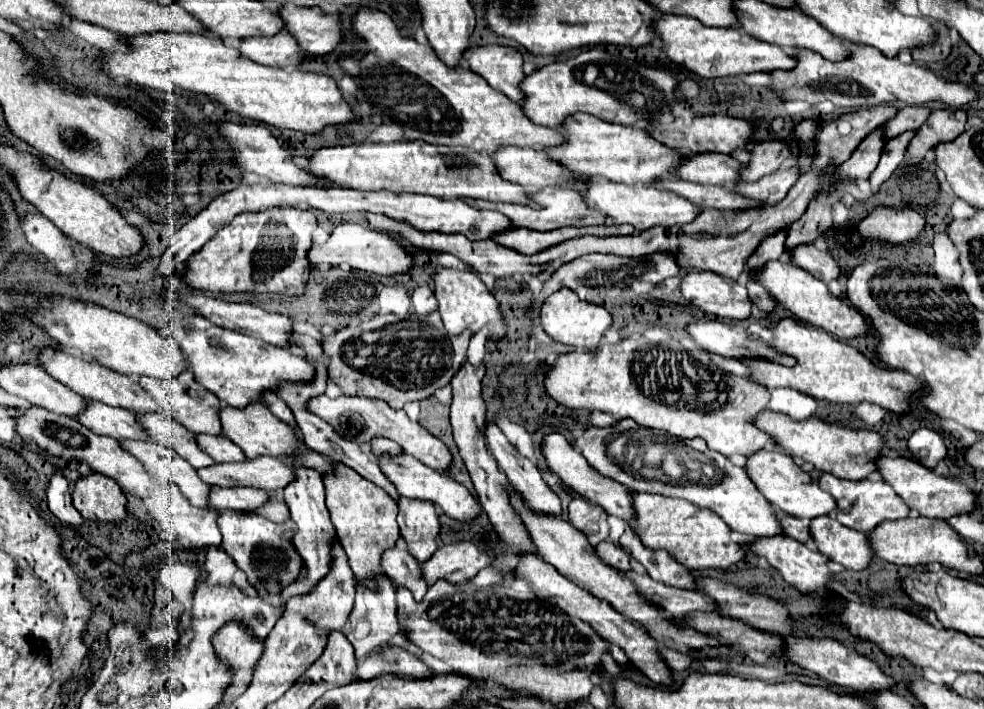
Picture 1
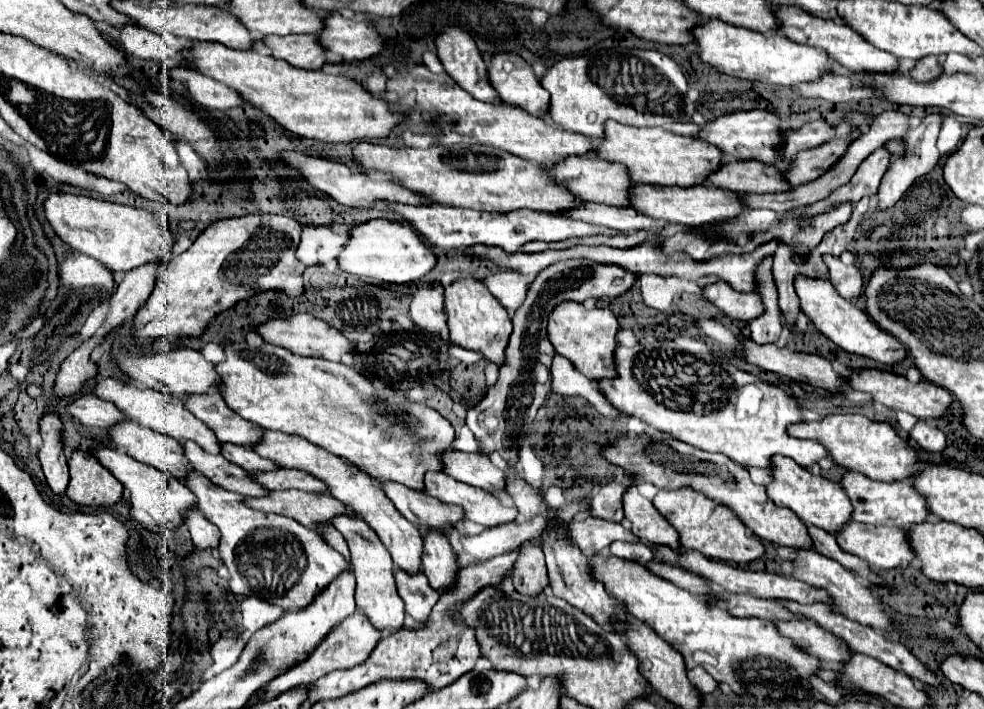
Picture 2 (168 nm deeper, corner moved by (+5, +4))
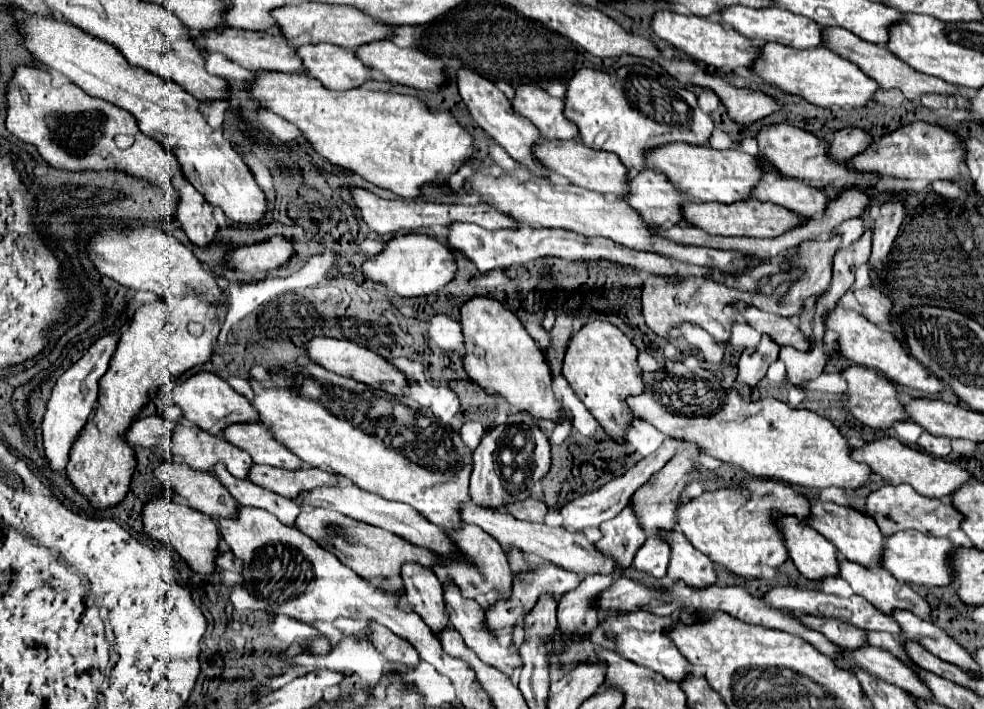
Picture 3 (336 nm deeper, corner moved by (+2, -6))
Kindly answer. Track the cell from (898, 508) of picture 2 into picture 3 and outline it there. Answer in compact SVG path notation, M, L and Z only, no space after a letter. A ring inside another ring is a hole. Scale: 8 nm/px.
M883 485L881 489L873 491L867 497L867 515L875 519L885 537L907 529L915 529L925 535L947 537L951 531L961 529L963 521L963 515L953 507L951 499L931 499L919 495L911 485Z

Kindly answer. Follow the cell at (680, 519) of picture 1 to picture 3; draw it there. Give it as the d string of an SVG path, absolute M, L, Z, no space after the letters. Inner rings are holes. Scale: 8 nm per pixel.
M747 475L737 487L703 493L693 501L683 503L677 517L677 529L713 563L719 563L741 577L761 579L763 565L779 567L789 559L779 529L779 519L789 515L805 521L811 519L811 501L783 481Z

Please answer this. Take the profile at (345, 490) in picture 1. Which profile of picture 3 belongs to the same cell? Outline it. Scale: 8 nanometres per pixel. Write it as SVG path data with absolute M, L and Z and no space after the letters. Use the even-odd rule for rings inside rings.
M371 623L371 643L375 649L391 663L403 663L407 667L417 667L419 665L419 655L405 643L403 639L397 639L393 631L387 627L381 627L379 623Z

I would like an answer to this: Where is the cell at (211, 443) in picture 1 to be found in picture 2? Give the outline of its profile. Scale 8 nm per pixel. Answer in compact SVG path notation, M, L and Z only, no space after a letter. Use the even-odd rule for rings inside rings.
M220 443L220 453L230 459L234 465L246 469L246 471L268 471L268 469L278 469L276 463L270 459L264 459L256 455L250 447L236 445L236 443Z

